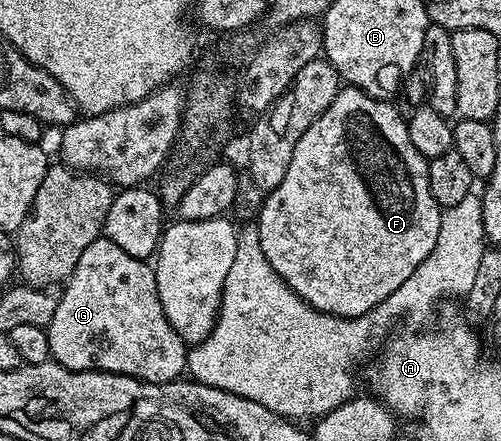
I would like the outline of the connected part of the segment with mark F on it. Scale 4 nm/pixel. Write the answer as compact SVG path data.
M344 85L339 95L305 128L305 136L297 140L297 148L293 148L293 160L289 160L289 168L282 178L281 184L273 188L264 198L263 207L259 210L257 225L261 236L261 249L265 251L265 260L273 264L273 272L281 276L281 280L297 296L301 296L312 306L314 310L320 310L326 314L336 314L338 318L356 318L365 312L369 312L381 300L393 296L413 272L417 272L417 264L433 252L433 244L437 244L437 232L441 228L441 208L433 200L433 192L429 192L429 176L427 175L428 159L413 148L413 140L409 140L409 128L407 118L399 115L391 107L390 101L382 98L374 98L365 92L361 92L355 86Z

